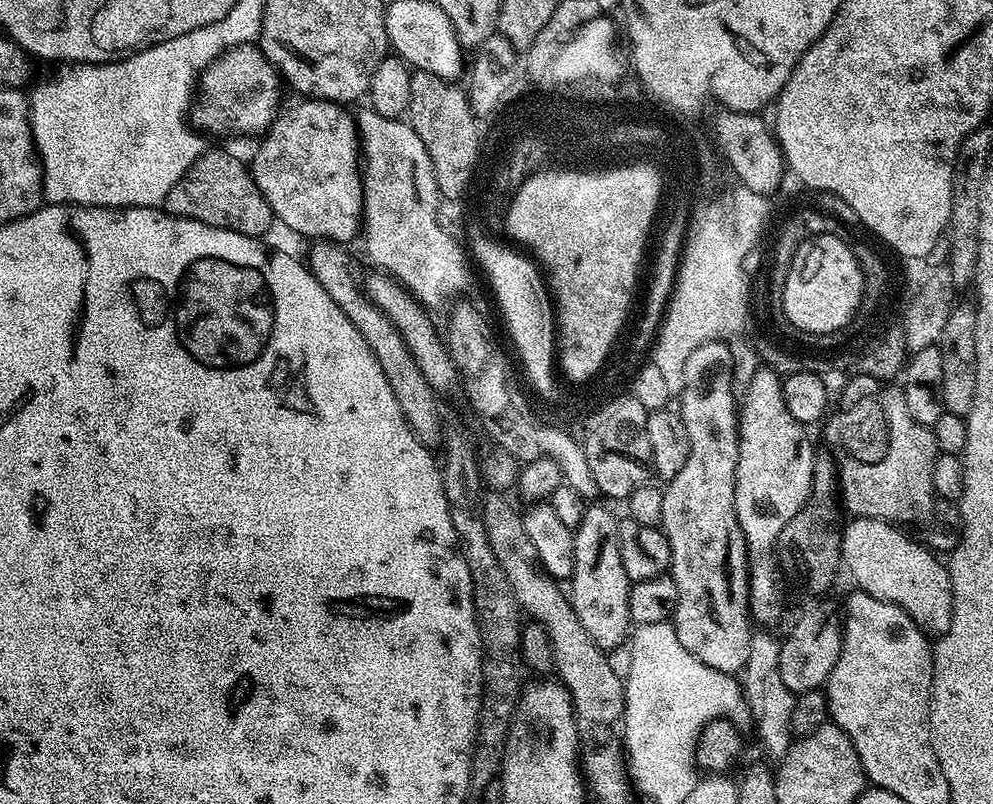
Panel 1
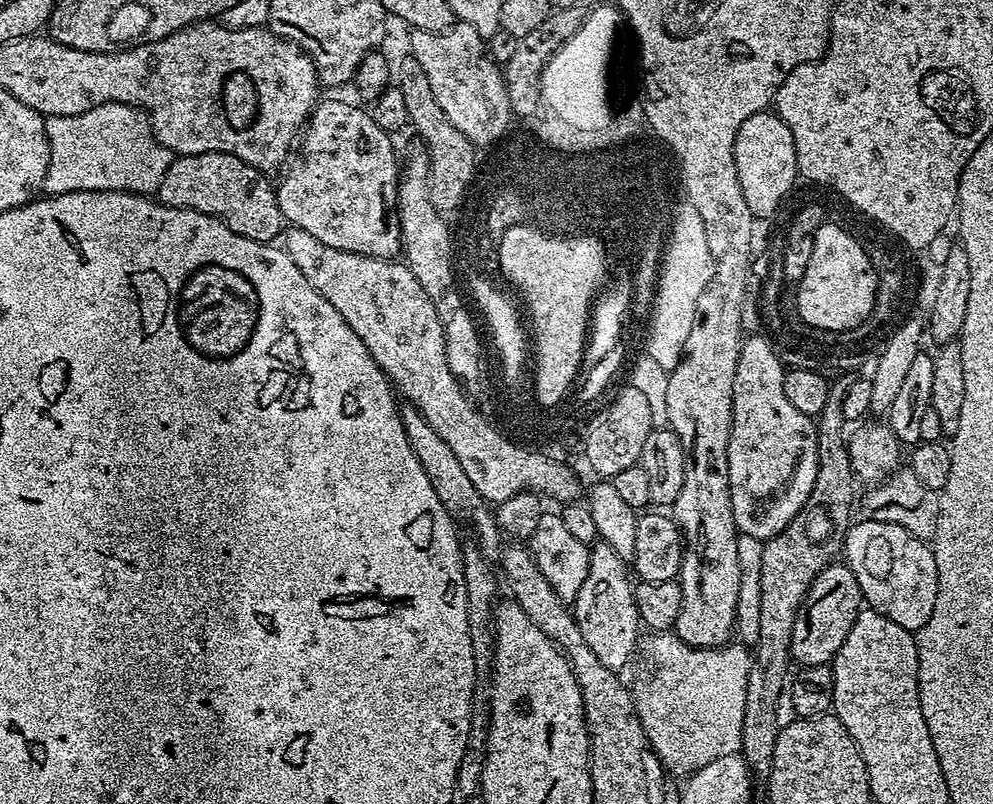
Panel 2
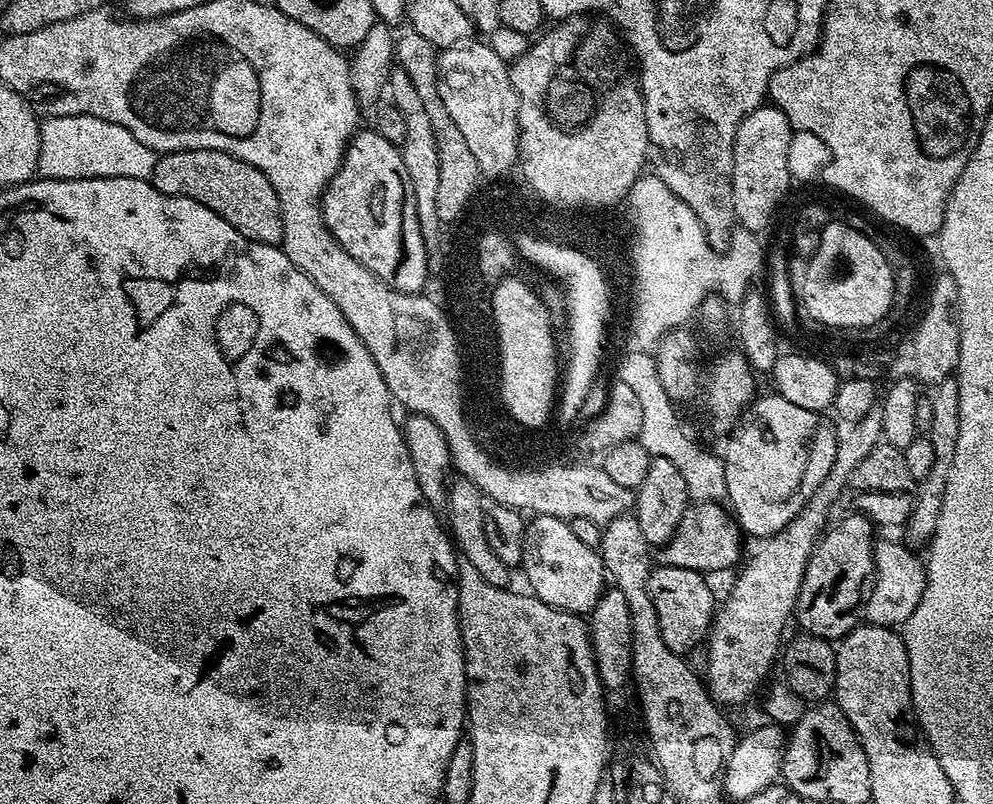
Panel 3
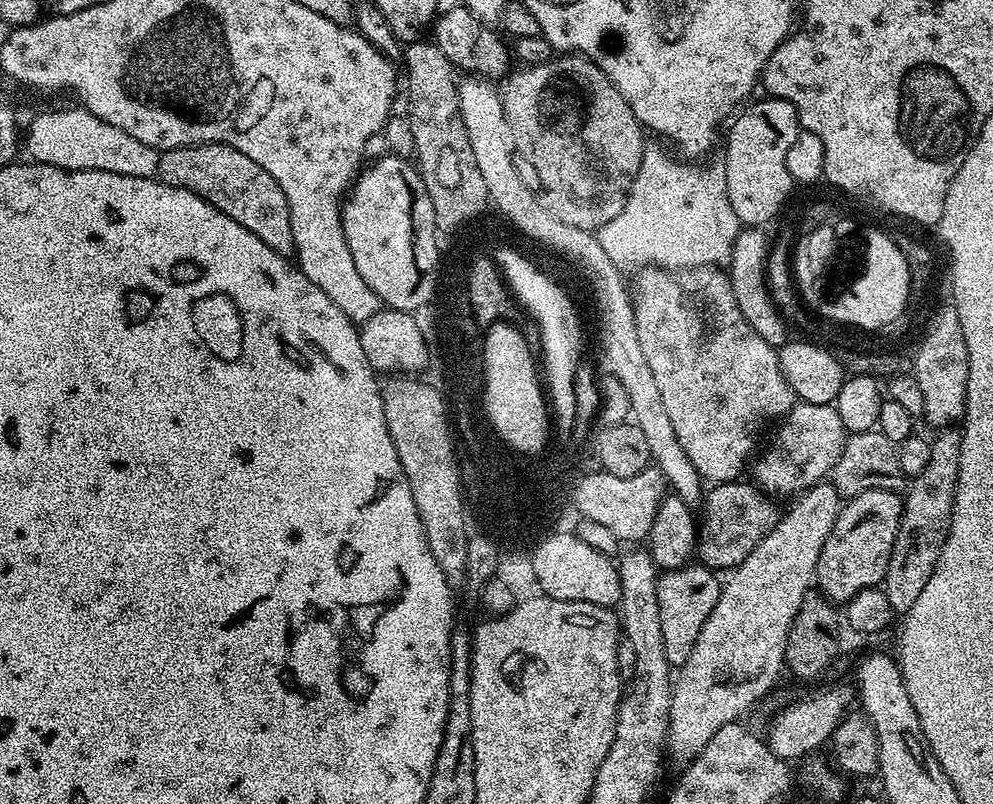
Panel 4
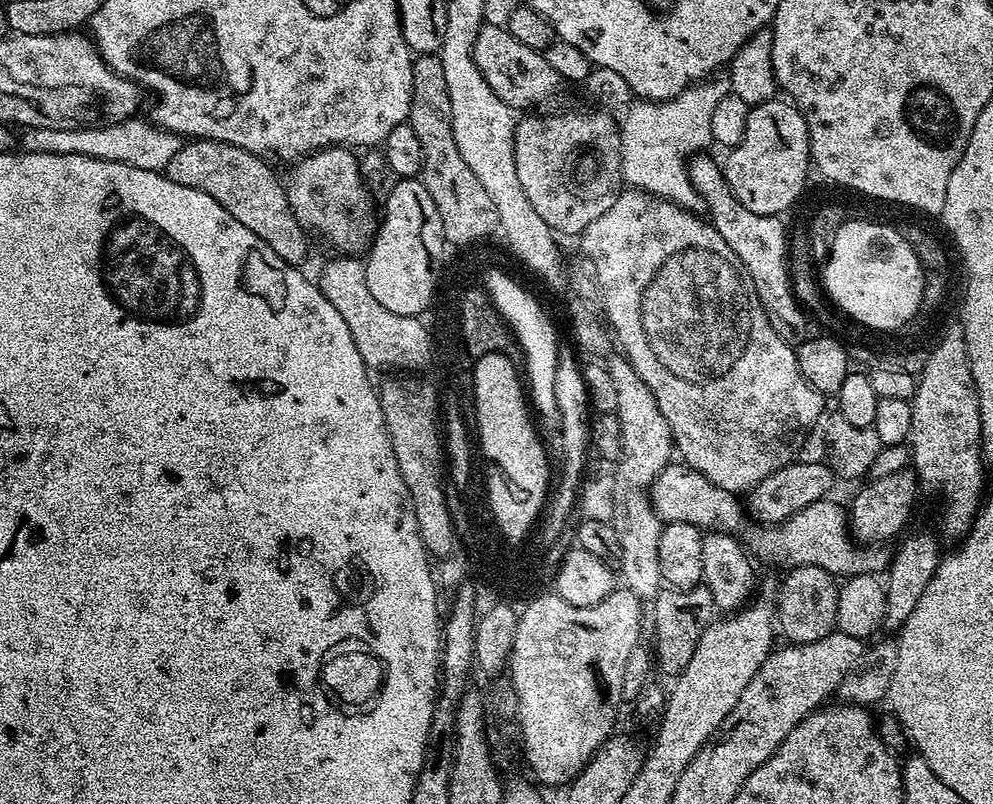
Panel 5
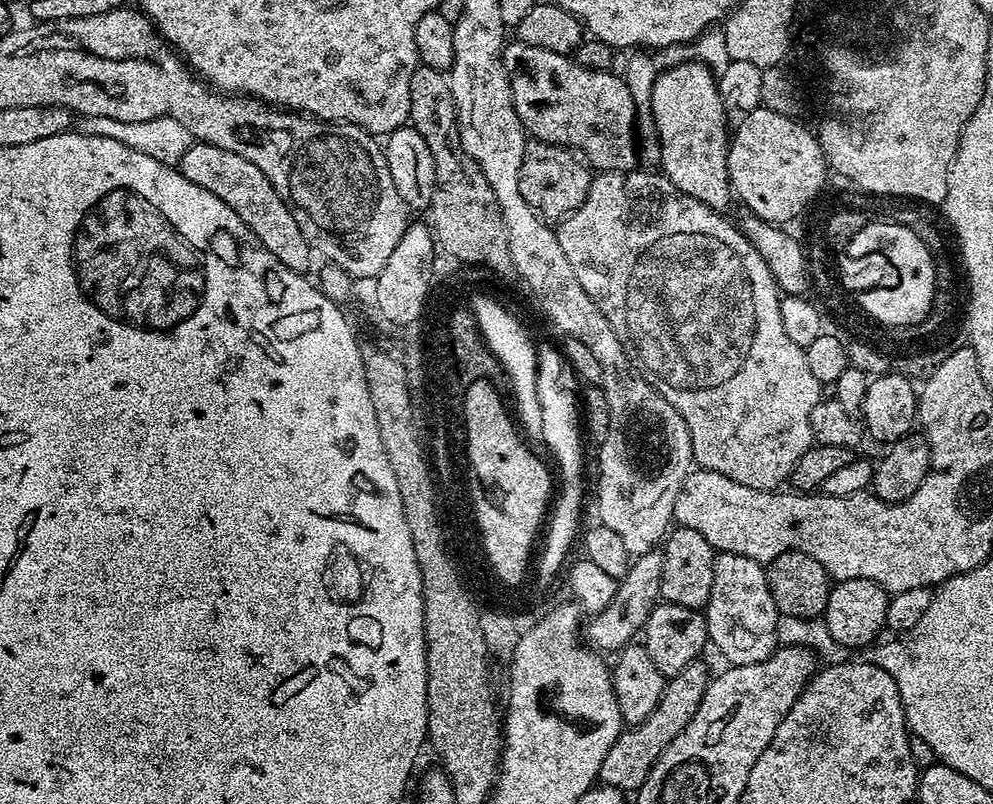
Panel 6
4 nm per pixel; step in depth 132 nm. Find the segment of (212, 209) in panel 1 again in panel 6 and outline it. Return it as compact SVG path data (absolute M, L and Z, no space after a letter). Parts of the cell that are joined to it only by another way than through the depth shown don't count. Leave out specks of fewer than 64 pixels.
M193 142L190 150L182 154L178 171L190 178L194 186L210 190L214 198L222 198L222 202L226 202L226 206L230 206L230 210L234 210L234 214L242 218L242 222L255 234L258 242L262 242L262 246L266 246L266 250L274 254L274 258L278 258L282 266L301 274L307 273L307 268L314 261L314 253L306 242L306 234L298 230L294 214L290 214L278 190L270 186L270 178L266 178L266 174L262 174L262 170L258 170L254 162L246 162L246 158L233 154L231 150L222 150L222 146Z

